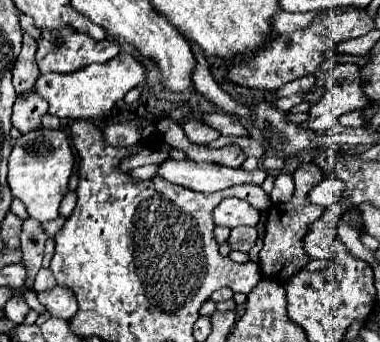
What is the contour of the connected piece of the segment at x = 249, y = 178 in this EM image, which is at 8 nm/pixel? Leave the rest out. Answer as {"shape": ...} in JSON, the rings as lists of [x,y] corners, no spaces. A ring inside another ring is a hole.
{"shape":[[[166,158],[162,164],[158,164],[156,176],[196,192],[218,192],[234,184],[246,184],[246,182],[262,184],[266,172],[258,168],[256,172],[250,174],[244,172],[242,168],[226,168],[210,162],[194,162],[188,158],[184,160]]]}

